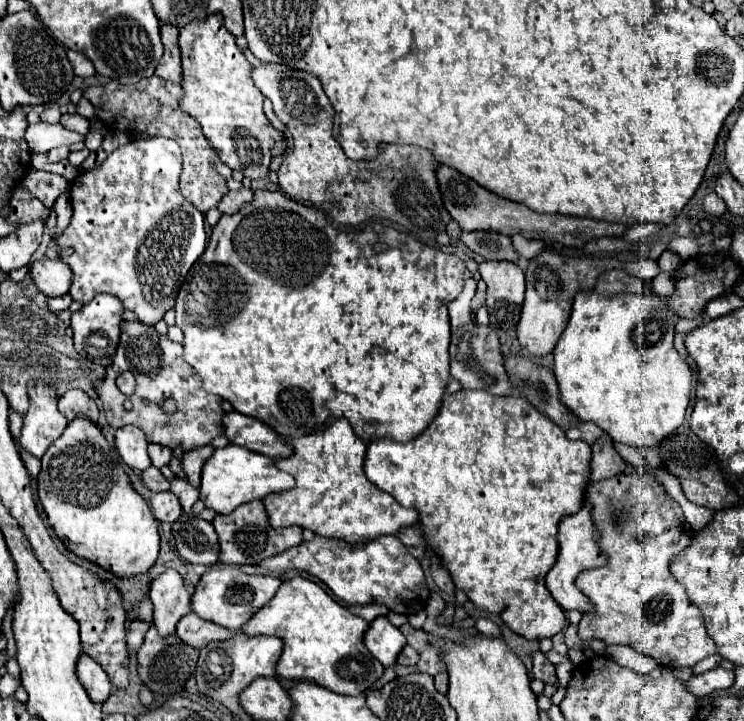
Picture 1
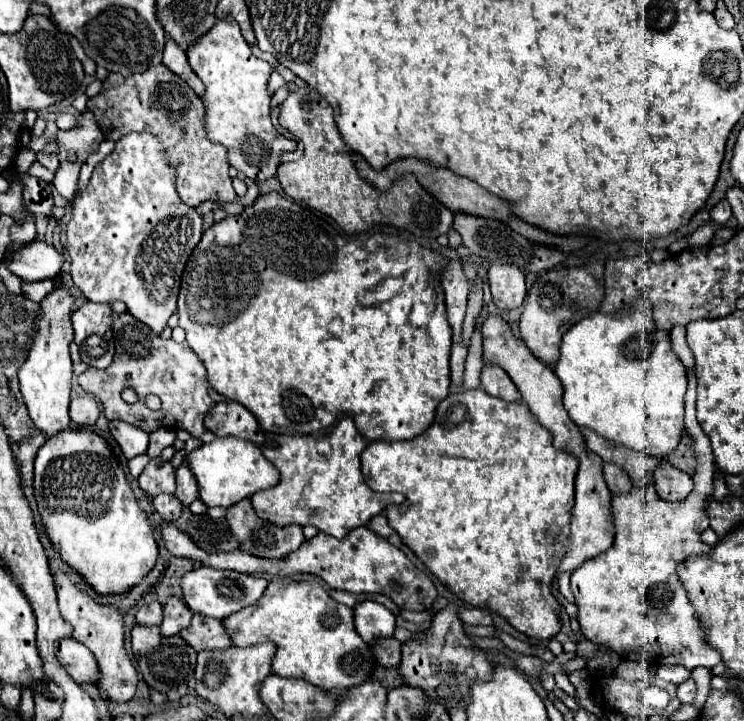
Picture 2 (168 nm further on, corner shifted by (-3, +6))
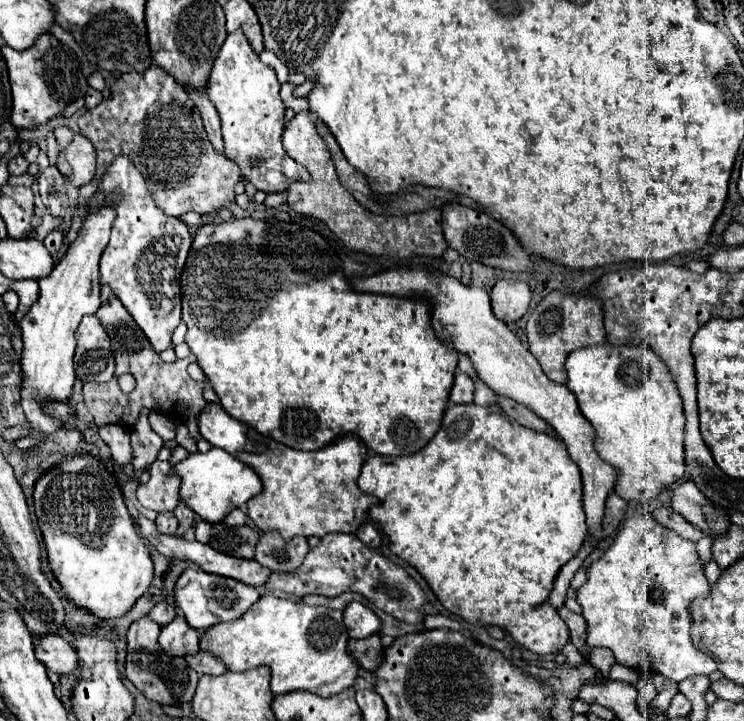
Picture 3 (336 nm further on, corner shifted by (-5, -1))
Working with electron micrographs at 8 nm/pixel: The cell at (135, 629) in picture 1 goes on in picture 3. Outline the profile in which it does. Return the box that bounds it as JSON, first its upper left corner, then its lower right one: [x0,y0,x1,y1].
[149,602,177,626]

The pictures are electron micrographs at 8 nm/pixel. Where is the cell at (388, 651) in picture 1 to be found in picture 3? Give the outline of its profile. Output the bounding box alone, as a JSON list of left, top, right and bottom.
[343,602,381,638]

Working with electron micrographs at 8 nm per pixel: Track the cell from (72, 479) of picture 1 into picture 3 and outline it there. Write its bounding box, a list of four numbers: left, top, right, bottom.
[33,454,153,620]

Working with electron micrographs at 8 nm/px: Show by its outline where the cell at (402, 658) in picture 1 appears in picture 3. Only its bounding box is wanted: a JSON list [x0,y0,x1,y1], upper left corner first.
[349,636,383,670]

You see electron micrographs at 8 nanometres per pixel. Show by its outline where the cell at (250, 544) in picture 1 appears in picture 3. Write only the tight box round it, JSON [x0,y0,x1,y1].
[255,532,307,572]

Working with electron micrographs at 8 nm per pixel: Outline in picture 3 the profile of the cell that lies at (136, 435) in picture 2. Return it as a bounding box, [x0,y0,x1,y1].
[99,424,133,464]

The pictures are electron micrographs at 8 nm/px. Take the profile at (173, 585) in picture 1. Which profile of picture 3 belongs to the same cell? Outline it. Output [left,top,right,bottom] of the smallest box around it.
[159,616,199,656]

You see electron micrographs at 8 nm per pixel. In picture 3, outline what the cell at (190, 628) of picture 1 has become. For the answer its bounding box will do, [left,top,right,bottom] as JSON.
[185,650,227,676]

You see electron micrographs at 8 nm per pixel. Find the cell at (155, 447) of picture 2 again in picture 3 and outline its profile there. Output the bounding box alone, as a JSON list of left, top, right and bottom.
[131,408,163,470]

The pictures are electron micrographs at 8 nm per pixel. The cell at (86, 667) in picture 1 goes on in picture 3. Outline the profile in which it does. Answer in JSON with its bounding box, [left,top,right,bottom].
[33,634,79,674]

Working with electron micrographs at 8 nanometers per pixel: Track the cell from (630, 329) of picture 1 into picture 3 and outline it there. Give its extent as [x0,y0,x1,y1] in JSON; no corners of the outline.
[567,346,685,504]

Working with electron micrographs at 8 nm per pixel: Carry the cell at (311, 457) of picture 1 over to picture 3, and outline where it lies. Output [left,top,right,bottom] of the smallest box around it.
[237,434,377,540]

